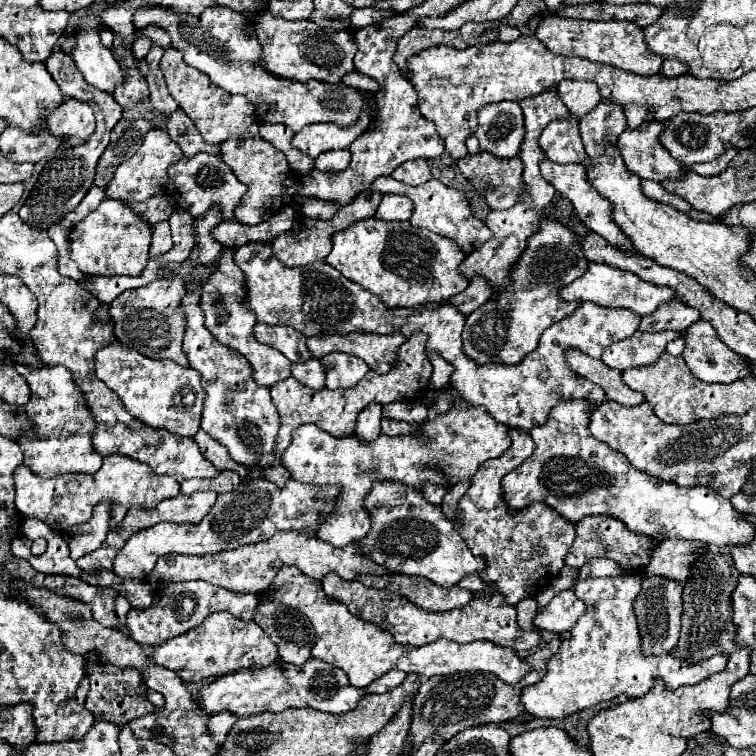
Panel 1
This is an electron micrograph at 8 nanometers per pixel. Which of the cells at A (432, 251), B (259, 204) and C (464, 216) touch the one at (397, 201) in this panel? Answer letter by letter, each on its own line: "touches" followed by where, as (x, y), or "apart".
A: touches (390, 220)
B: apart
C: touches (406, 197)

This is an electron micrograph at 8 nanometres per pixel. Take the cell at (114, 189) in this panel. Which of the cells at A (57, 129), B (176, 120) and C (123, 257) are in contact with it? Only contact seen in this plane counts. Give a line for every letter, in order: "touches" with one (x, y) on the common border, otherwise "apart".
A: apart
B: touches (174, 141)
C: touches (115, 199)

